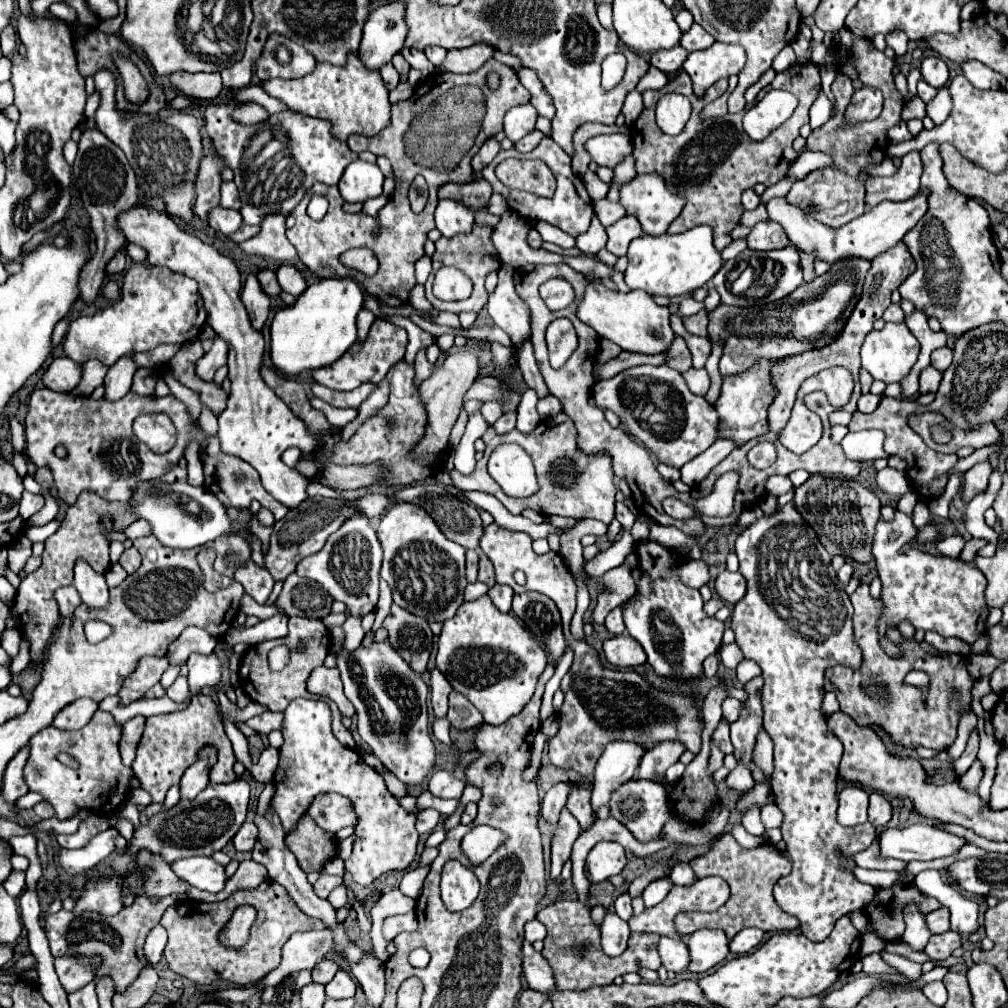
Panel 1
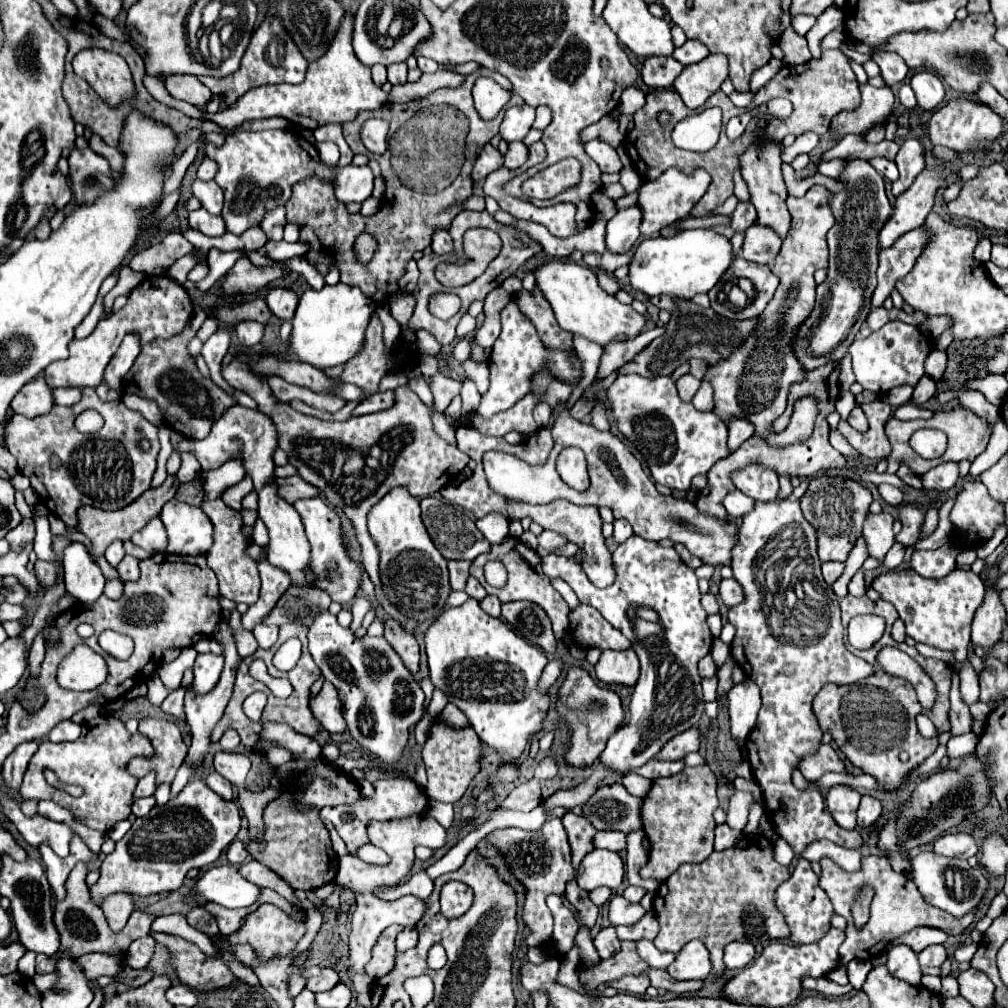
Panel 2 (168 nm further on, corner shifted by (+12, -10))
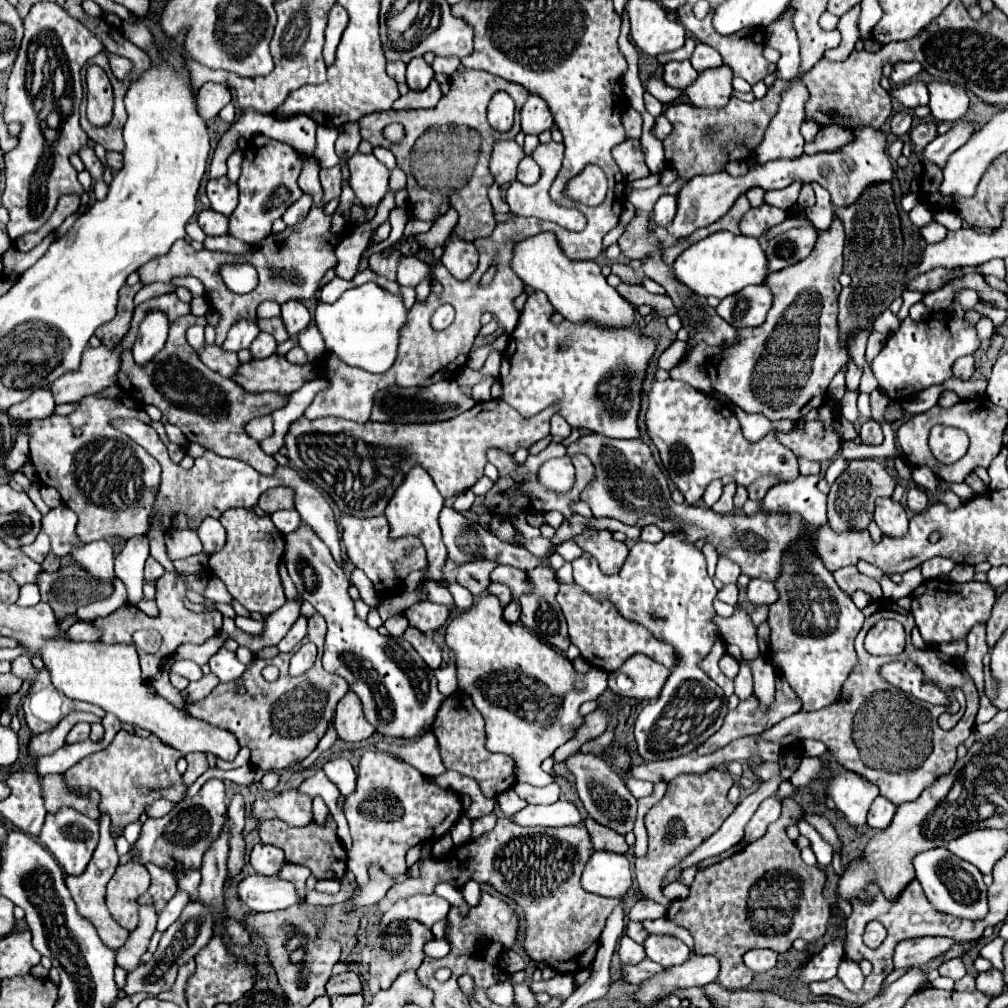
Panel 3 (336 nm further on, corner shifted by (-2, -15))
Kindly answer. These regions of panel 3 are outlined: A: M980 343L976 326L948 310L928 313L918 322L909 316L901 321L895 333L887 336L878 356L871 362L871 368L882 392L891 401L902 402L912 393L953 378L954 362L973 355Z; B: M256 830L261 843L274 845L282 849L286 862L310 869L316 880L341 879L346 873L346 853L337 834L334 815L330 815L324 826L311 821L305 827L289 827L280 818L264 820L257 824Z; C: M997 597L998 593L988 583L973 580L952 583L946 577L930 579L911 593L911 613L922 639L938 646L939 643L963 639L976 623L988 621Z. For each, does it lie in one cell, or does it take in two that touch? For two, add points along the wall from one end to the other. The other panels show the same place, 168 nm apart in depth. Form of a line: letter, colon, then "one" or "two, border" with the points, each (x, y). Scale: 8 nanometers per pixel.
A: one
B: one
C: one

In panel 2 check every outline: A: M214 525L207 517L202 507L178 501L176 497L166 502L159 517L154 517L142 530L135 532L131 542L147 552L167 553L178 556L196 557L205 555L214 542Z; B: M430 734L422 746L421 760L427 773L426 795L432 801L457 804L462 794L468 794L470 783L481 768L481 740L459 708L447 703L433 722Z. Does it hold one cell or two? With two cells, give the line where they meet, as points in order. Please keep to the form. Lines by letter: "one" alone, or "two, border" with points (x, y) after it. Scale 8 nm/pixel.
A: two, border (159, 516), (166, 535), (165, 547), (167, 550)
B: two, border (437, 719), (440, 718), (448, 725), (456, 728), (469, 726)

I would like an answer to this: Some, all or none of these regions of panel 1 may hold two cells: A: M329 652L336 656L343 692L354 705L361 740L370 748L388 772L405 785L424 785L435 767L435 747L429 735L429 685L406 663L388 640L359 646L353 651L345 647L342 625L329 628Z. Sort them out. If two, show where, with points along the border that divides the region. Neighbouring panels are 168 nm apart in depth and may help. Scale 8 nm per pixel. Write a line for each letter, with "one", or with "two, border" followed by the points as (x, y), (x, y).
A: one

